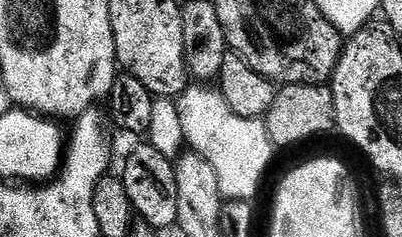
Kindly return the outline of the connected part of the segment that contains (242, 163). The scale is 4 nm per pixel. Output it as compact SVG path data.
M191 85L176 100L186 144L215 168L224 200L254 200L275 148L264 120L239 117L223 101L220 90Z

